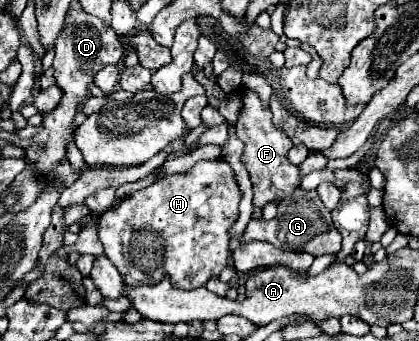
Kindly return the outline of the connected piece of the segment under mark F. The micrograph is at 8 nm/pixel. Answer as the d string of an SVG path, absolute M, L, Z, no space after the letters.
M243 88L241 94L243 94L243 108L239 112L239 120L235 128L237 128L239 140L243 140L245 144L243 162L253 182L253 204L261 208L271 202L279 204L279 200L291 196L291 192L295 192L299 186L299 170L287 160L287 152L293 146L293 142L283 130L275 128L275 124L271 122L271 110L263 108L255 92Z

